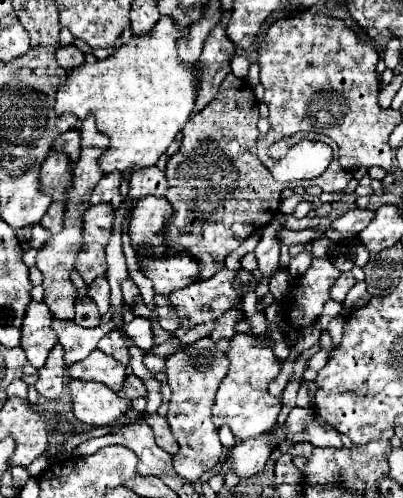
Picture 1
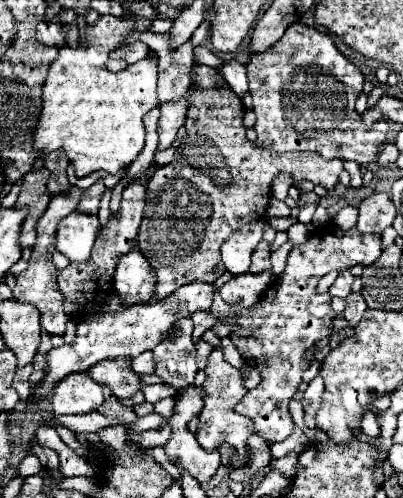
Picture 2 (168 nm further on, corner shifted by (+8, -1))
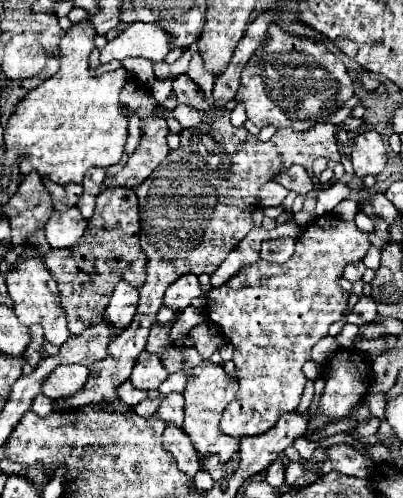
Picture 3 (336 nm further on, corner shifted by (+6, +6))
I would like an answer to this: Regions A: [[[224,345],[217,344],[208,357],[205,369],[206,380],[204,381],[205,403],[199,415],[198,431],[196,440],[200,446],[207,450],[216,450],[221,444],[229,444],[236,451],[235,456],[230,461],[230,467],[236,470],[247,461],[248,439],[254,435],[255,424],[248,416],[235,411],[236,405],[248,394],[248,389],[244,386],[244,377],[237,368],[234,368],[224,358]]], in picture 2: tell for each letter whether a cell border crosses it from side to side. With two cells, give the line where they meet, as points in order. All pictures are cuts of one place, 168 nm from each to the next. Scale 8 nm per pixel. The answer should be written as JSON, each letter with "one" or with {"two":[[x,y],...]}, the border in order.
{"A":"one"}

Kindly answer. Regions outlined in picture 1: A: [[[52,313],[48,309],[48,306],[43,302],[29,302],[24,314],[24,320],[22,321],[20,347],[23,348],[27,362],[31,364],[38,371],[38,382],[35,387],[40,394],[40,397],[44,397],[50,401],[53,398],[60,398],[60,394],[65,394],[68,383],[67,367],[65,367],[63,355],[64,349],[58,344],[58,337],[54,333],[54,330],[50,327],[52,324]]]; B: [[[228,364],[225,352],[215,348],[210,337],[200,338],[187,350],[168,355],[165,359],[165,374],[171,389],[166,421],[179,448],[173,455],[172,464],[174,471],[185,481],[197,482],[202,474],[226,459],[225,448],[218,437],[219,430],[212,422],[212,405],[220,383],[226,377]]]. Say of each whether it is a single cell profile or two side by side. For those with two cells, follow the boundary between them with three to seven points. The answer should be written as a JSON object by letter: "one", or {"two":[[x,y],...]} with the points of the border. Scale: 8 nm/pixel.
{"A":{"two":[[57,342],[47,353],[47,358],[39,370]]},"B":"one"}

